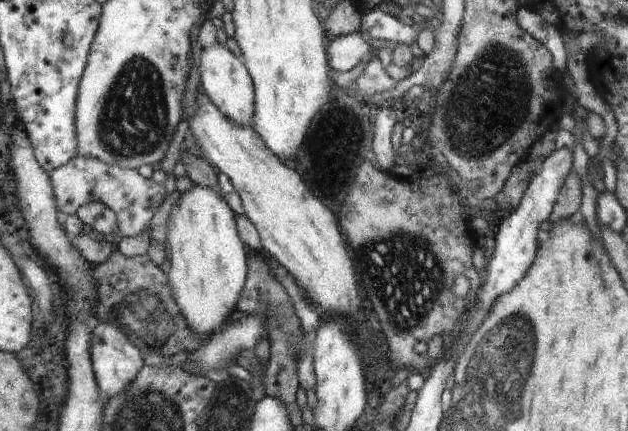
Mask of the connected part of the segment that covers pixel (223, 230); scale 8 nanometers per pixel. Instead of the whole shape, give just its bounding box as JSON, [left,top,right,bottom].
[166,184,248,333]

